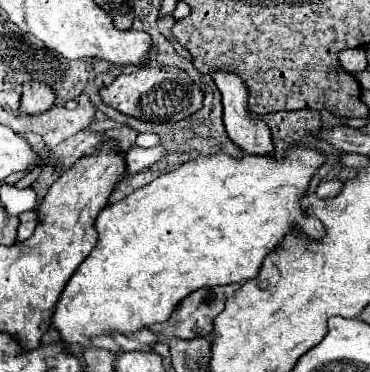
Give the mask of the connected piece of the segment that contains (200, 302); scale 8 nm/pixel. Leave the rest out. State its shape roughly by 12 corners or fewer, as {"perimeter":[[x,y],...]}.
{"perimeter":[[235,283],[197,289],[171,321],[147,329],[165,339],[207,337]]}

